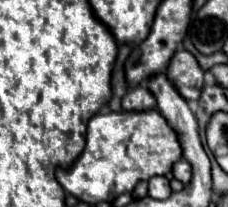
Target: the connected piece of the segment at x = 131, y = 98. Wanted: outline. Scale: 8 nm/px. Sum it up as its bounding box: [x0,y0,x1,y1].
[122,85,154,111]

